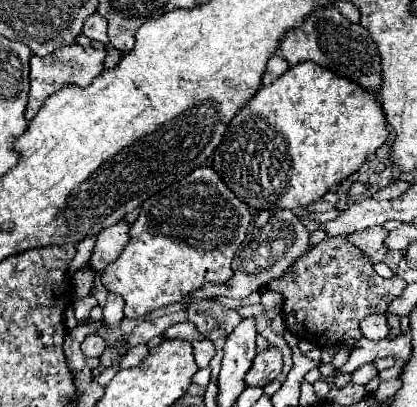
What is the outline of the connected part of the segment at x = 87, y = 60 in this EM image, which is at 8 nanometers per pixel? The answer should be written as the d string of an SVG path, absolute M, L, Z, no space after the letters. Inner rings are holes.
M70 45L56 49L52 55L38 57L32 55L30 59L30 93L28 93L28 105L26 105L26 121L32 121L38 109L44 105L44 101L56 93L58 89L66 85L76 85L76 87L86 87L92 83L94 77L98 77L104 69L104 59L108 51L106 49L94 49L94 47L80 47L80 45Z

